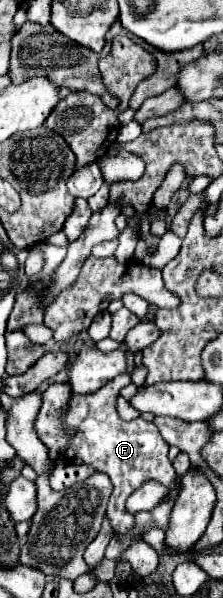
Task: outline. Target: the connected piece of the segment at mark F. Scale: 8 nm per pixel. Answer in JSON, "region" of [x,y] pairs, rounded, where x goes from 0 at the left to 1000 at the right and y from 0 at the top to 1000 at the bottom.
{"region":[[[552,624],[426,657],[327,661],[318,674],[309,674],[309,687],[291,694],[291,704],[354,717],[354,724],[336,727],[336,734],[318,737],[318,744],[300,751],[309,774],[327,774],[327,778],[390,774],[426,788],[480,791],[516,811],[507,828],[489,834],[489,848],[480,848],[480,868],[498,875],[507,891],[525,891],[525,895],[561,895],[587,885],[605,885],[605,861],[570,855],[561,841],[570,841],[570,831],[596,821],[614,821],[641,808],[695,801],[722,811],[758,814],[776,831],[794,828],[794,818],[776,814],[794,794],[785,794],[767,771],[749,768],[758,744],[722,734],[722,724],[704,721],[704,714],[650,701],[552,704],[525,691],[534,654],[552,647],[570,647],[578,640],[587,640],[578,627]]]}

